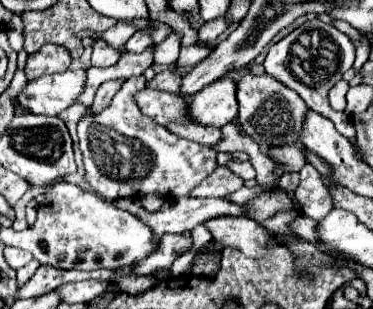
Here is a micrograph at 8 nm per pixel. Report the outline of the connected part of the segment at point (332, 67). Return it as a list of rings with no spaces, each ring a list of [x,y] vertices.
[[[318,17],[306,21],[298,29],[294,29],[288,37],[278,41],[268,49],[268,55],[264,59],[264,69],[268,75],[276,77],[280,83],[296,91],[310,109],[316,113],[328,117],[340,135],[346,139],[354,139],[356,131],[346,113],[338,113],[328,103],[328,91],[342,79],[342,75],[352,67],[354,63],[354,43],[348,35],[340,33],[336,27],[320,21]]]

